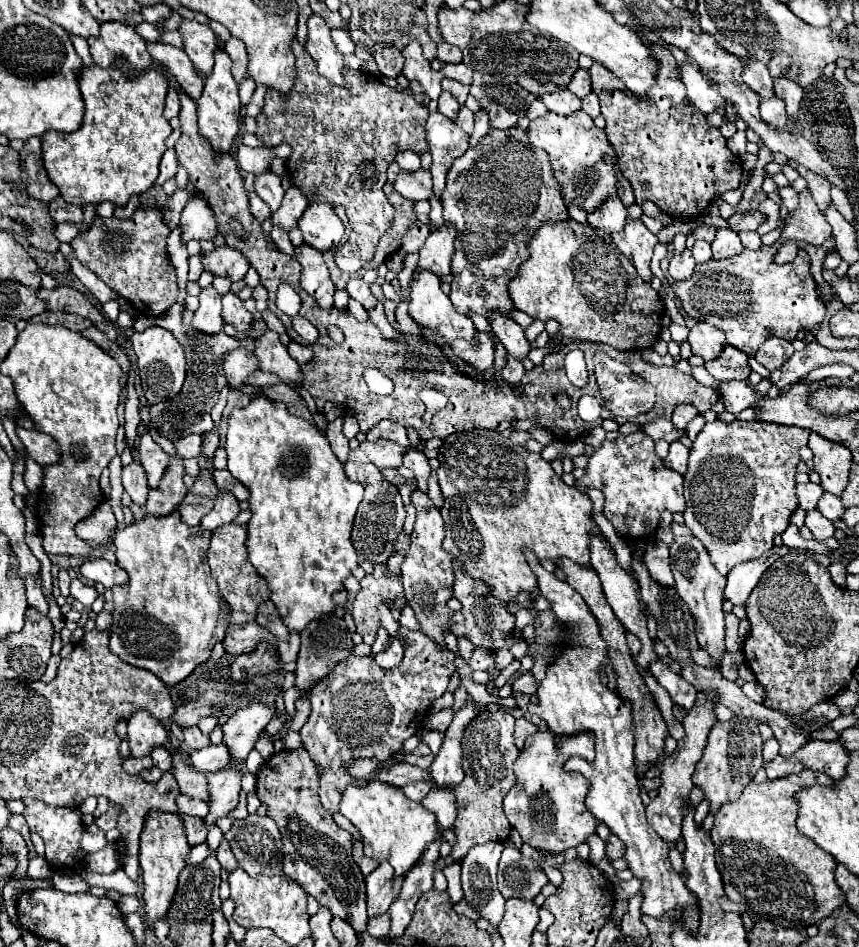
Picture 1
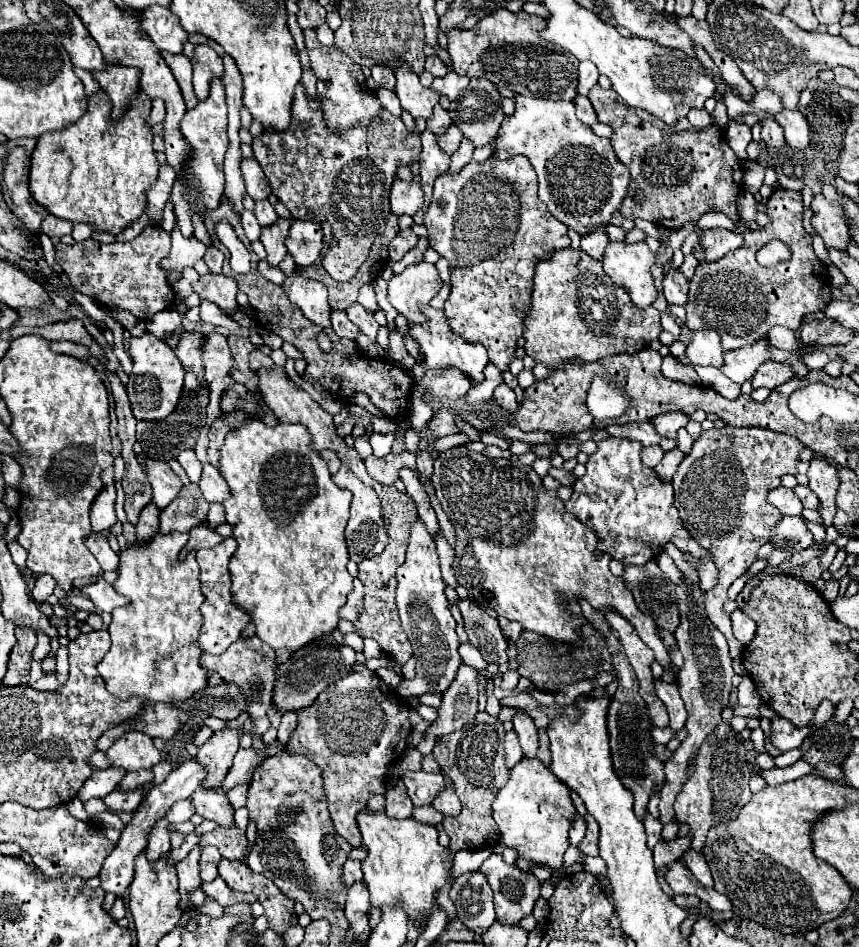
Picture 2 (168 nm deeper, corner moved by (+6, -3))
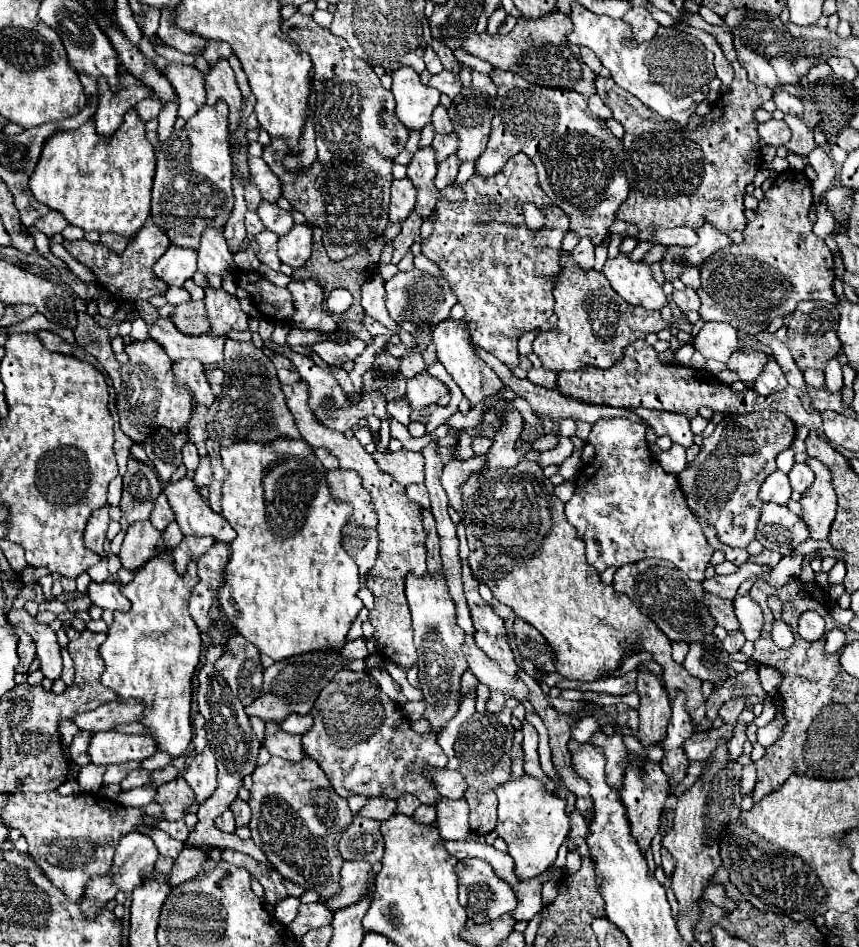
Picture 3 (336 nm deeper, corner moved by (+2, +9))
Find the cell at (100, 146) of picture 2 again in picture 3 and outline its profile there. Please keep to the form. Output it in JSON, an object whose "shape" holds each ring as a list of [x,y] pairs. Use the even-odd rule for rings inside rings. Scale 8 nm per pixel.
{"shape":[[[135,109],[125,113],[121,127],[111,137],[101,137],[95,129],[95,119],[89,119],[75,131],[57,131],[51,139],[45,141],[39,163],[29,179],[29,189],[33,197],[63,213],[71,225],[77,225],[85,231],[115,231],[125,237],[133,237],[149,217],[151,203],[151,187],[155,175],[155,151],[153,145],[145,137],[145,121],[139,119]]]}

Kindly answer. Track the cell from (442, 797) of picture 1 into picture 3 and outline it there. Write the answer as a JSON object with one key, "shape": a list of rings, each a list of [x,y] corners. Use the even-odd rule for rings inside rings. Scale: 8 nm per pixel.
{"shape":[[[419,805],[419,809],[413,813],[415,821],[425,823],[425,825],[431,825],[435,821],[435,815],[437,815],[435,807],[431,807],[431,805]]]}

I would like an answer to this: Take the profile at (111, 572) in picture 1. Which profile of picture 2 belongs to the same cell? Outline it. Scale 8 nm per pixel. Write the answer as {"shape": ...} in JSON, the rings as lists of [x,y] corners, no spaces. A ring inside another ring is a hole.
{"shape":[[[99,579],[97,583],[83,587],[83,593],[93,601],[95,607],[99,607],[101,611],[109,611],[109,613],[113,609],[123,607],[123,605],[129,603],[129,599],[123,597],[123,595],[119,595],[105,579]]]}

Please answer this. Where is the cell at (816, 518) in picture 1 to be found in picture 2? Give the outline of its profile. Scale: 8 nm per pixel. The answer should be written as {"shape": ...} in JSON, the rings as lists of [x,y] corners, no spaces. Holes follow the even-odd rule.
{"shape":[[[781,517],[779,523],[775,523],[775,531],[771,531],[771,539],[769,543],[775,547],[775,549],[791,549],[791,543],[793,543],[793,549],[795,551],[801,551],[801,549],[807,549],[815,543],[811,531],[807,529],[803,517]]]}

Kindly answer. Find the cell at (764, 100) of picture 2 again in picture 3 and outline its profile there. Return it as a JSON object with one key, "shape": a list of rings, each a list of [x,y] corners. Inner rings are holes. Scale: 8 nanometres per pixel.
{"shape":[[[779,91],[773,95],[773,101],[777,105],[777,109],[781,109],[783,113],[791,113],[791,115],[801,115],[803,113],[803,105],[801,99],[797,99],[795,95],[787,93],[787,91]]]}

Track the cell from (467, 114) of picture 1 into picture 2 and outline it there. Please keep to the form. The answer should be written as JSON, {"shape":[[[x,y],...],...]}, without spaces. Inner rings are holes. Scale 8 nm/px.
{"shape":[[[451,125],[445,135],[437,137],[437,143],[439,143],[439,147],[441,147],[443,151],[447,151],[447,155],[453,155],[453,153],[459,149],[461,139],[463,139],[463,133],[459,131],[459,127],[457,127],[457,125]]]}

